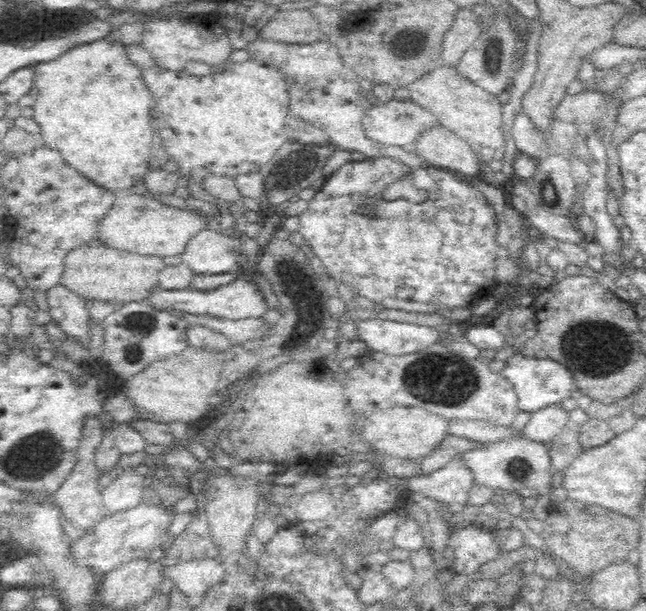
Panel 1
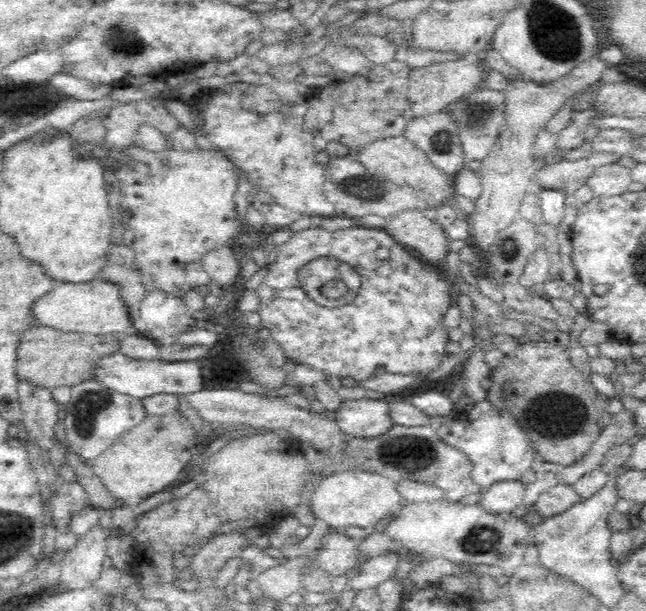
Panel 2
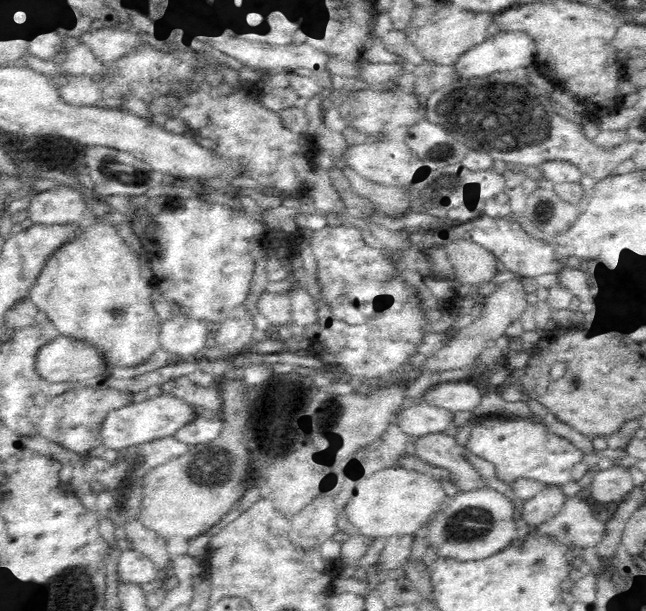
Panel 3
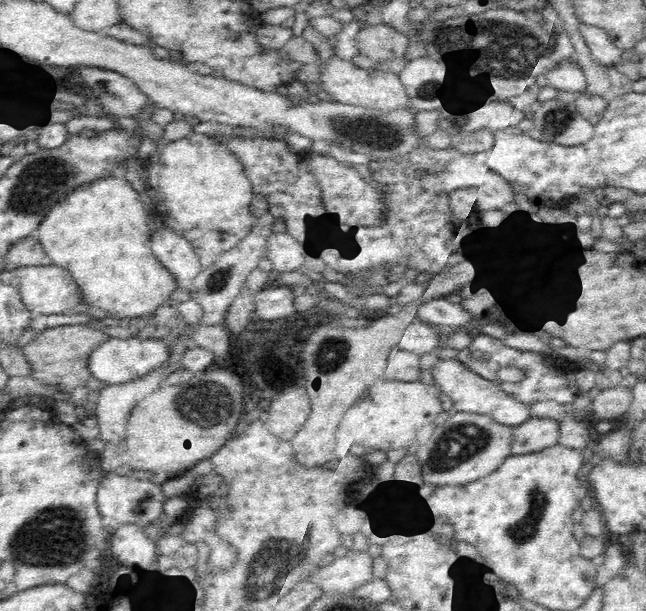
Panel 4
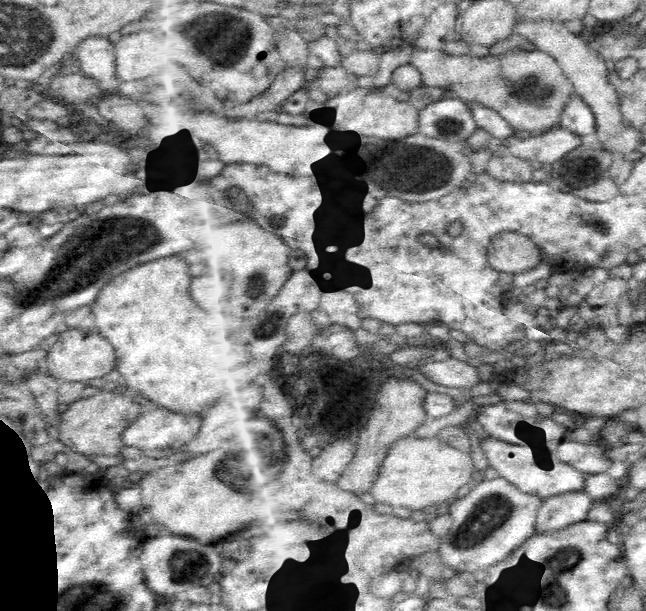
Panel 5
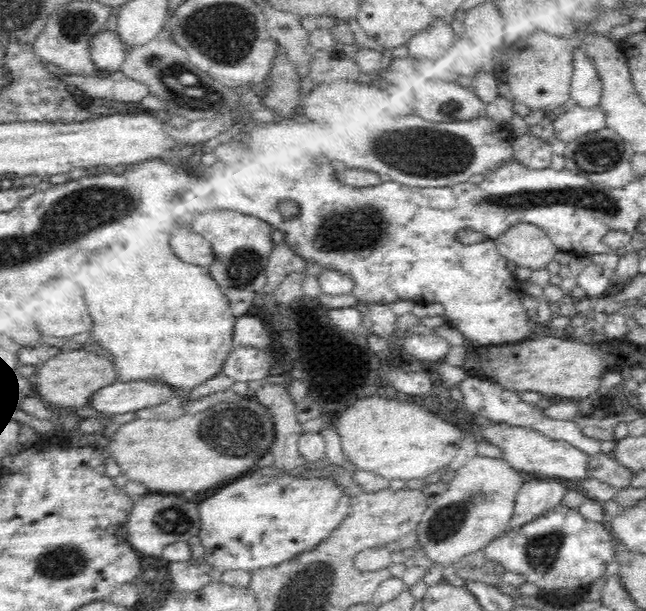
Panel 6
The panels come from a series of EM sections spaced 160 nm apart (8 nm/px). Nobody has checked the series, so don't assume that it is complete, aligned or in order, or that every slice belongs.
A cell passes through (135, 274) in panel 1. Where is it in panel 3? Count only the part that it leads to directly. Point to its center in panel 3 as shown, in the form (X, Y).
(73, 420)

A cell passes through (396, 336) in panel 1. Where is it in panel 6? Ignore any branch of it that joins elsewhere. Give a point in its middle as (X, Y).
(531, 453)

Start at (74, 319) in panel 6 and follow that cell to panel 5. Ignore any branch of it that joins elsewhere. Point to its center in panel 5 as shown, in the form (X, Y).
(80, 355)

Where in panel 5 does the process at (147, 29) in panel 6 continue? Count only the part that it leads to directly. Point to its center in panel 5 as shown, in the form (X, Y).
(136, 54)

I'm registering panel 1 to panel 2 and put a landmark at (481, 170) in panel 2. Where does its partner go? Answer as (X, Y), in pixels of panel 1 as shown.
(523, 101)

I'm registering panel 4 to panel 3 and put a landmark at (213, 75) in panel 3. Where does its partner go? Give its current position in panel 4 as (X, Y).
(216, 7)

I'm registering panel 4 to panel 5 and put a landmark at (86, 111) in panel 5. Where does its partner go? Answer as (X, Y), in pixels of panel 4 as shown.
(55, 57)

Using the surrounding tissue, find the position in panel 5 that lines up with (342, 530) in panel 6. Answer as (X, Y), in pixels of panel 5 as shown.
(353, 554)

